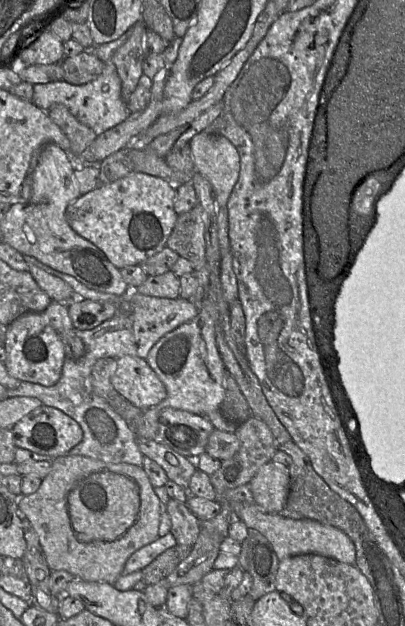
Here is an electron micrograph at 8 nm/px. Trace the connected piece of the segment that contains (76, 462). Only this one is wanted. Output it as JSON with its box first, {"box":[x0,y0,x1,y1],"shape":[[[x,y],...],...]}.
{"box":[18,454,161,585],"shape":[[[70,454],[57,457],[51,463],[51,471],[44,479],[42,479],[39,489],[33,494],[22,495],[18,498],[18,509],[22,518],[27,519],[36,532],[49,569],[51,571],[63,570],[69,572],[76,580],[108,583],[113,585],[122,575],[124,566],[129,557],[140,548],[159,538],[161,502],[155,494],[154,488],[143,467],[133,464],[106,463],[86,456]]]}

